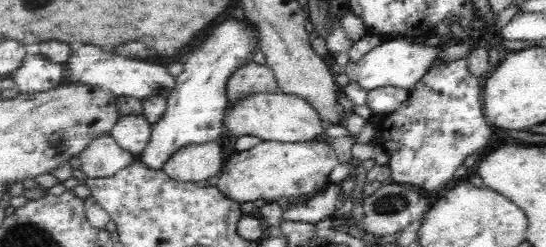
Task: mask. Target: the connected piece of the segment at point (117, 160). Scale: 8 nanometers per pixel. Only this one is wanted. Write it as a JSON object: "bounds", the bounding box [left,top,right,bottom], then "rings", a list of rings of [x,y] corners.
{"bounds":[79,132,135,178],"rings":[[[109,132],[93,138],[79,152],[79,175],[89,178],[107,178],[127,168],[135,160],[132,152],[123,150]]]}

